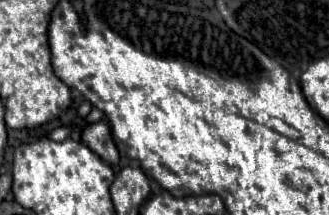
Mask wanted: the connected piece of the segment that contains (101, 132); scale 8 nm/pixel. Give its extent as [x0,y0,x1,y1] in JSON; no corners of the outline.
[83,119,119,163]

